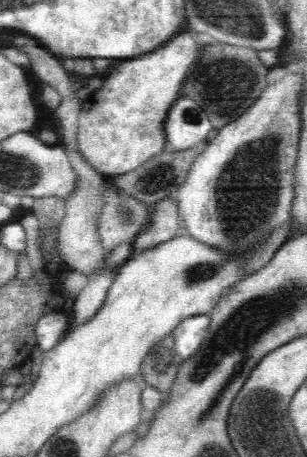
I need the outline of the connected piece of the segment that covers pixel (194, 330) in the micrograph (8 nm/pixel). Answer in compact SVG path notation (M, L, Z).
M208 314L190 316L183 319L175 328L172 336L176 353L186 360L198 351L210 325Z

